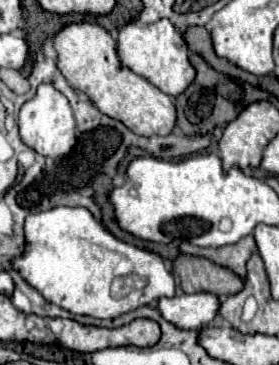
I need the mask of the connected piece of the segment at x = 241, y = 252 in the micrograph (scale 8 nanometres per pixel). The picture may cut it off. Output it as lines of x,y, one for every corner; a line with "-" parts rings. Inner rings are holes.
245,236
237,244
227,244
227,246
221,246
221,248
197,248
189,242
181,242
181,252
207,258
207,260
219,264
219,266
229,268
239,278
245,278
245,274
247,274
245,264
247,264
249,256
255,252
255,238

